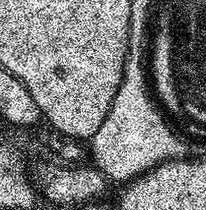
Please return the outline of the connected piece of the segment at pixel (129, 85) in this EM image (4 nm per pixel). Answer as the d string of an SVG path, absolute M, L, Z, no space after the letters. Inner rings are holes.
M136 24L126 37L128 57L124 63L122 82L116 85L114 102L110 102L110 114L106 114L98 134L88 141L91 165L114 183L125 184L135 180L163 161L183 159L186 148L175 130L168 125L169 117L162 111L150 83L150 72L146 67L146 29Z

